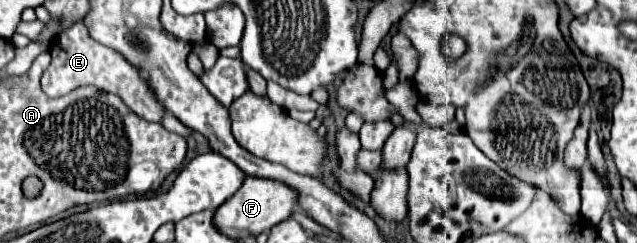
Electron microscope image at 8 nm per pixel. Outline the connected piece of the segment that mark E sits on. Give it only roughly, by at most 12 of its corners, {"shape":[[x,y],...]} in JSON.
{"shape":[[83,22],[59,34],[41,79],[49,97],[79,85],[119,95],[161,123],[139,69],[93,41]]}

